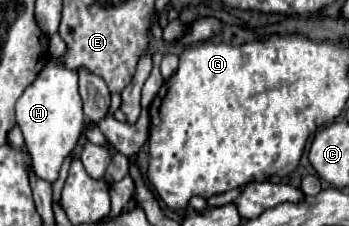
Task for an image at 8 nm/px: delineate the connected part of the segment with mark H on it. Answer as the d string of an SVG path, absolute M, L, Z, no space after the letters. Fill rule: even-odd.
M49 60L35 82L17 100L17 124L23 130L35 174L53 184L59 178L63 160L75 148L85 126L83 104L77 90L77 70L69 70L61 62Z

